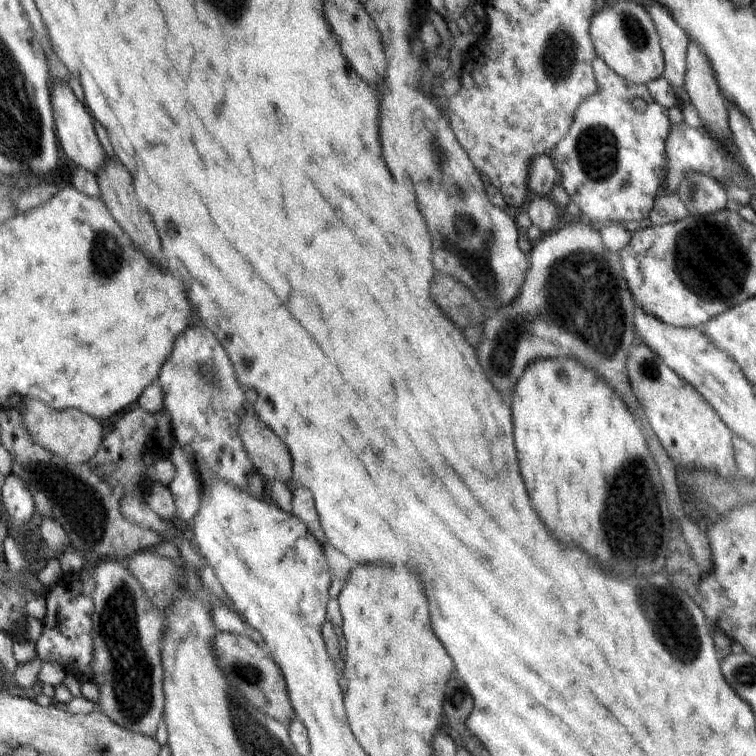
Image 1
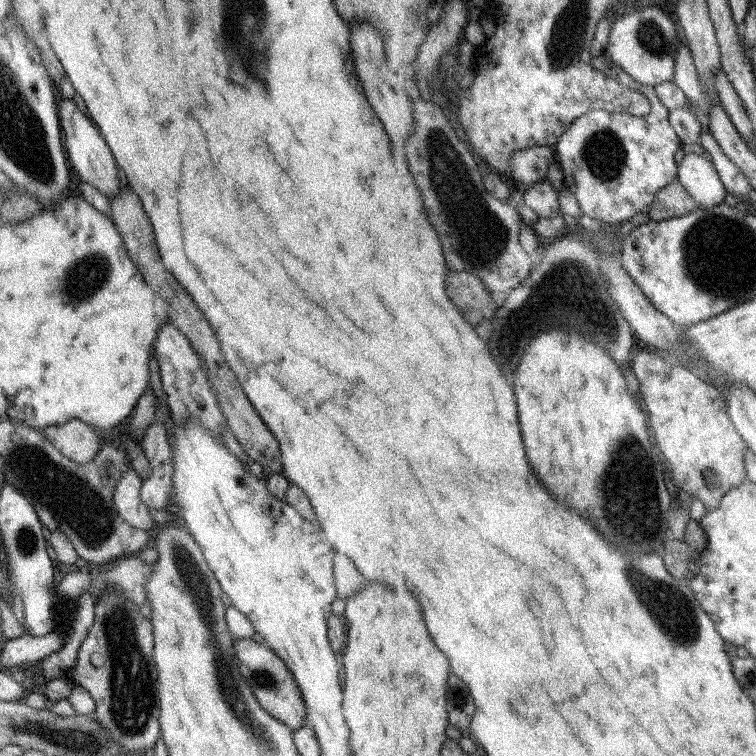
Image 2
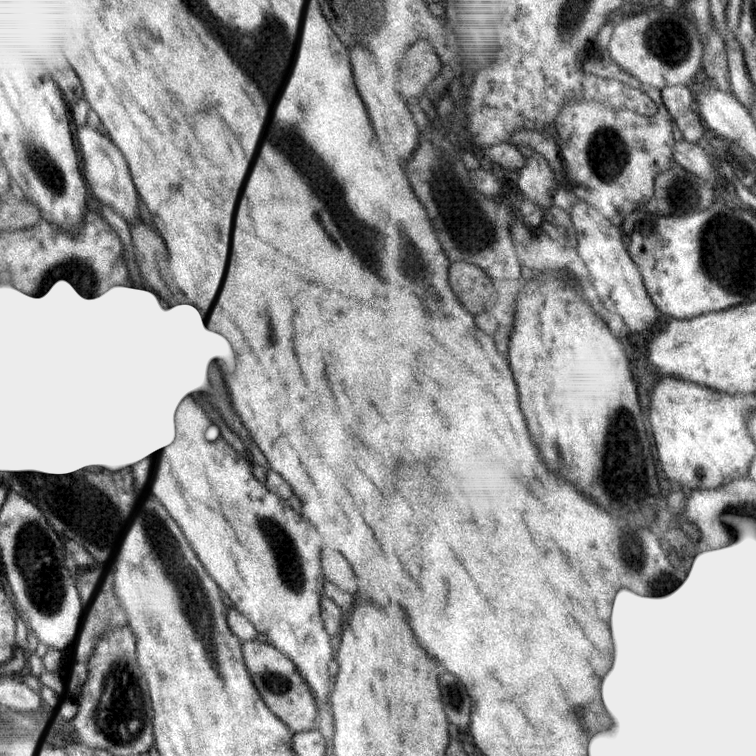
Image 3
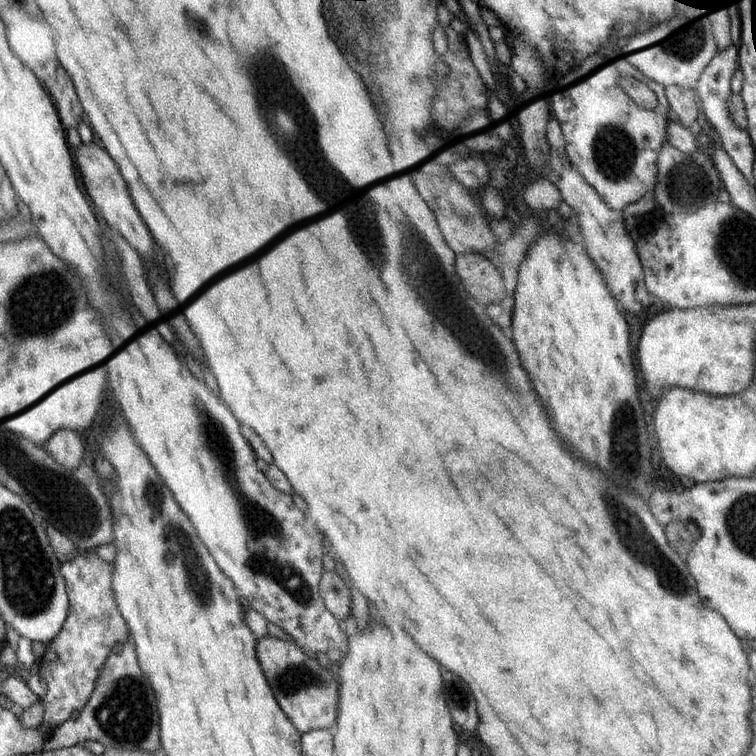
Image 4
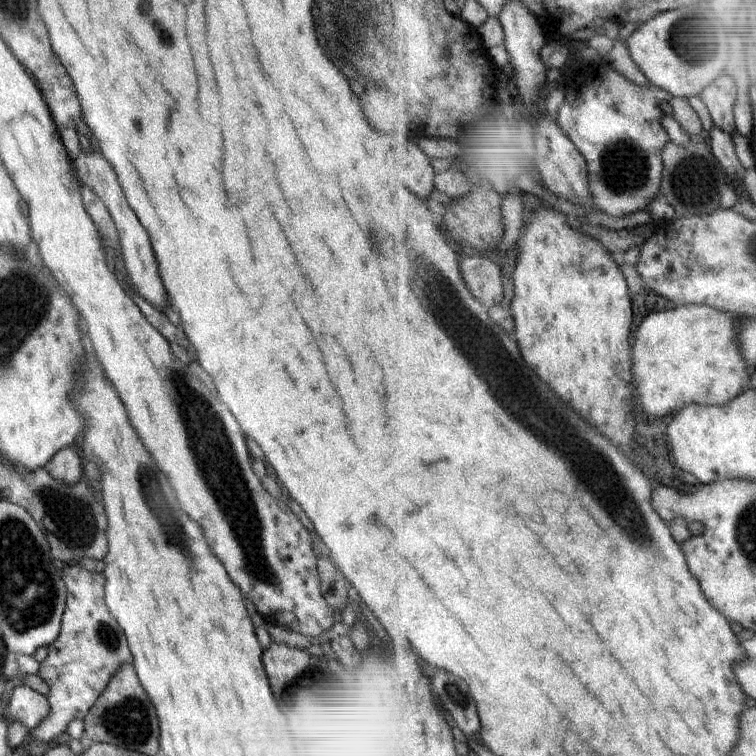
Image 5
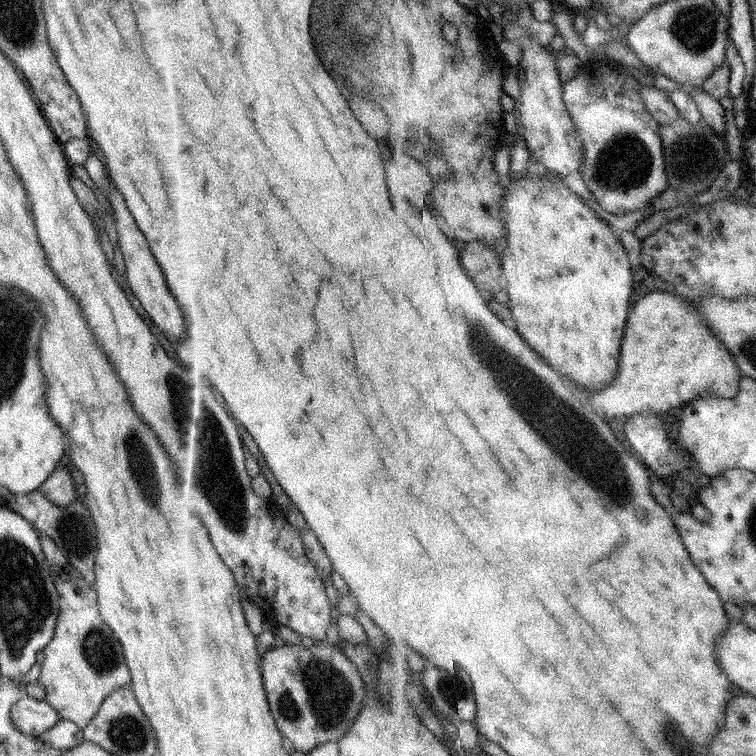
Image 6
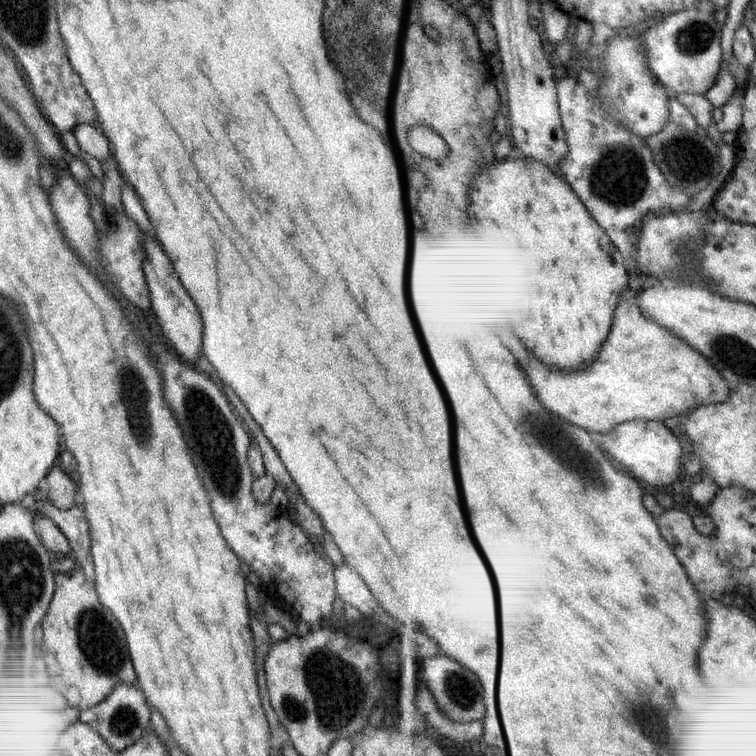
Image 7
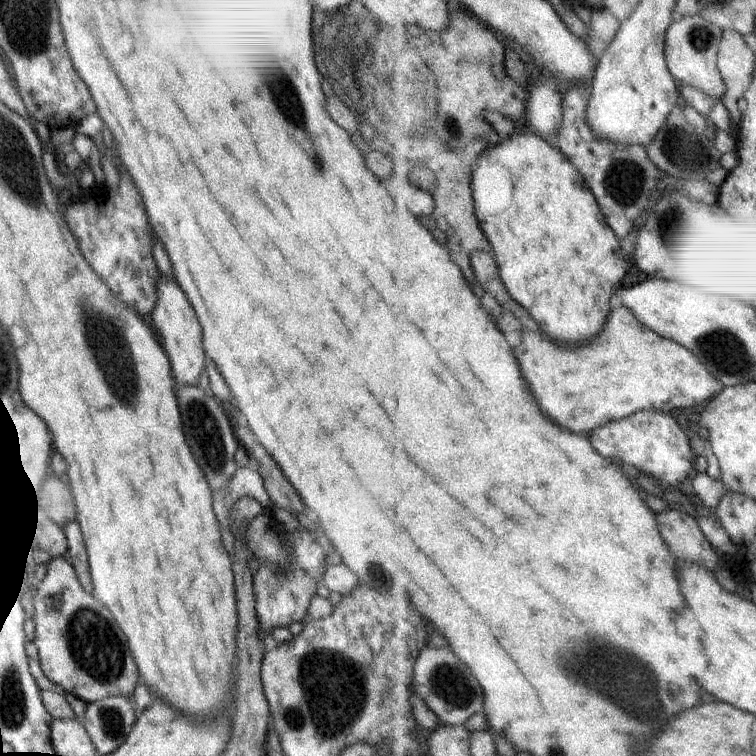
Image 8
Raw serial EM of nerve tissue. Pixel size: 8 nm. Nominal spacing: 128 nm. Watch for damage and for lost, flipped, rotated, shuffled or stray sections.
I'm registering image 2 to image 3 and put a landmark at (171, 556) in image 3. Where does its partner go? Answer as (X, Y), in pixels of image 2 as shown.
(184, 561)

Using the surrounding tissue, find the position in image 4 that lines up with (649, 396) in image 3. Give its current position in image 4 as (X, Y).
(650, 394)

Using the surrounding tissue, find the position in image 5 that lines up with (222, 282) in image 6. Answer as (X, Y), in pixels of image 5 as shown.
(222, 279)

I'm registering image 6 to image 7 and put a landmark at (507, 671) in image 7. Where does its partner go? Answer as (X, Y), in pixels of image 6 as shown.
(516, 660)

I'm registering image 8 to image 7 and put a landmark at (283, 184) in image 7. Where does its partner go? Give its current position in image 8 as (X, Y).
(273, 185)

